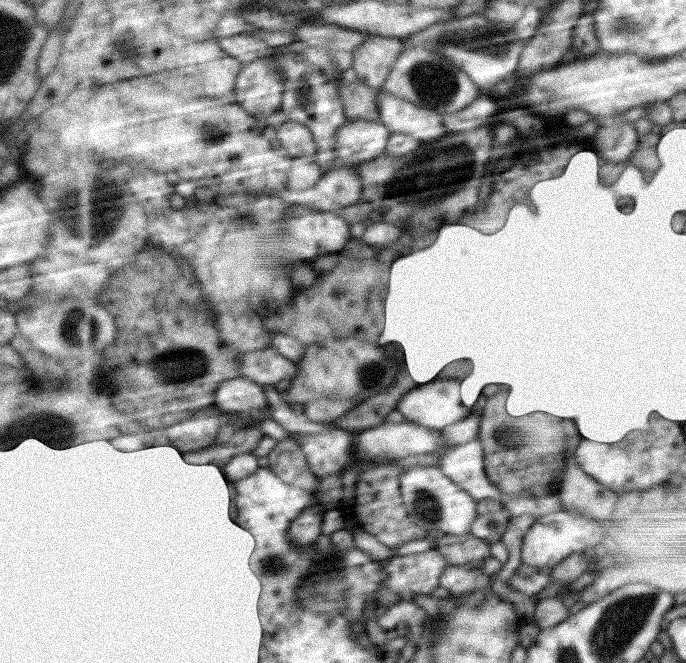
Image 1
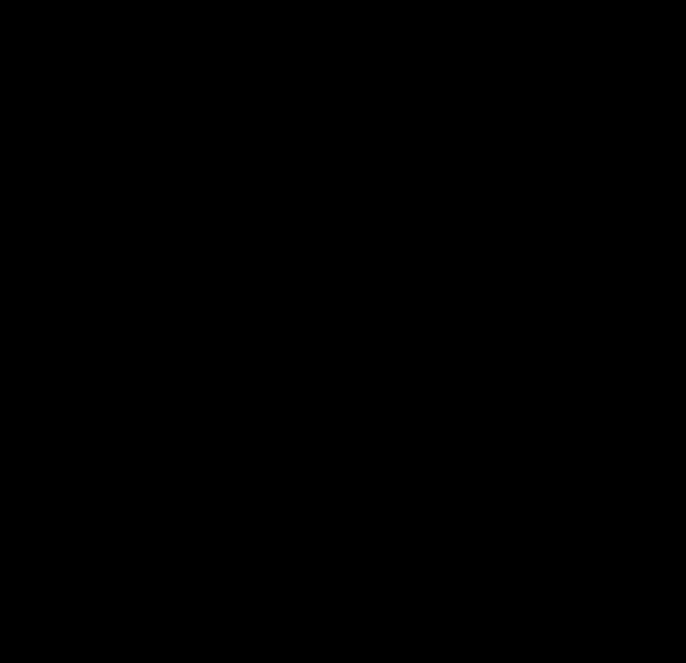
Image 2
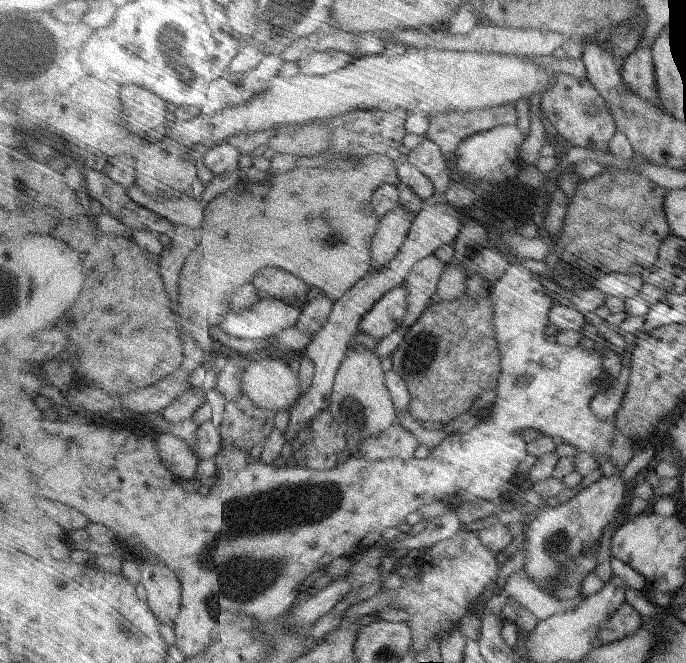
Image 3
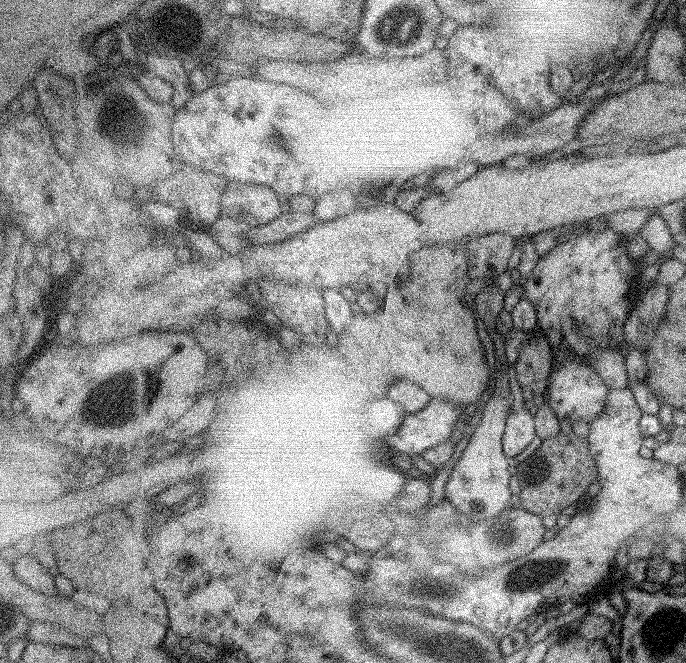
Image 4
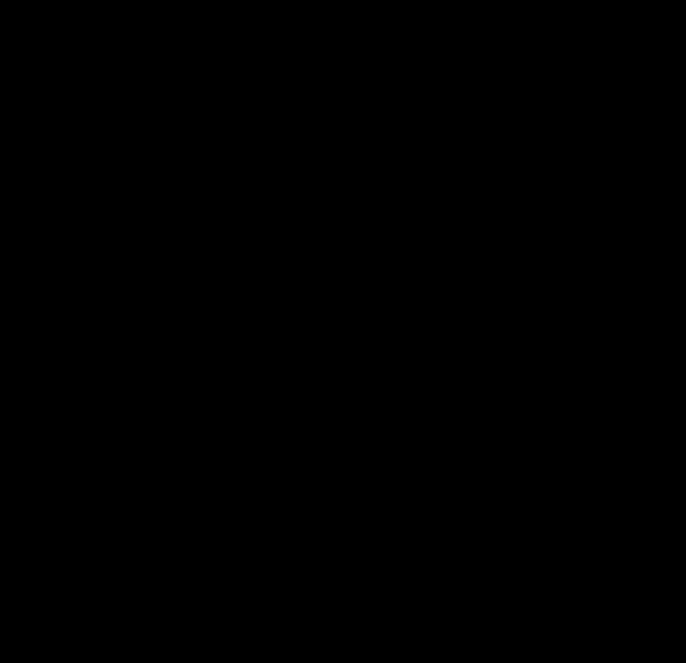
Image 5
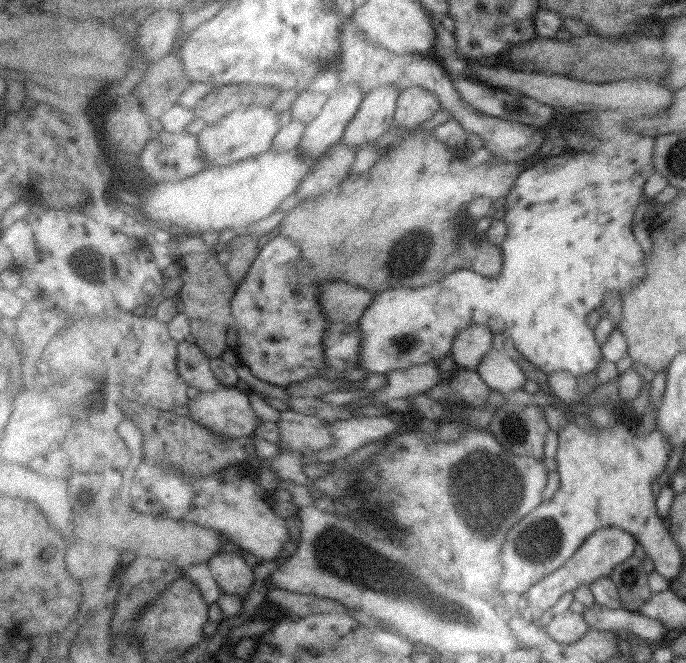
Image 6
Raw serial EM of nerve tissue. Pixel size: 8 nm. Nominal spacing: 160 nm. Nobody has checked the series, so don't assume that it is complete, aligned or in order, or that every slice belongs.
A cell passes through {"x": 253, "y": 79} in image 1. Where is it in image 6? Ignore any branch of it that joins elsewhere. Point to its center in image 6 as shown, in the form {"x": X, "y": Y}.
{"x": 243, "y": 135}

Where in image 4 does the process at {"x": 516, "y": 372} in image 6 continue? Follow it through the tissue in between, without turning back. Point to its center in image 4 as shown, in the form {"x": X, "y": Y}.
{"x": 521, "y": 430}

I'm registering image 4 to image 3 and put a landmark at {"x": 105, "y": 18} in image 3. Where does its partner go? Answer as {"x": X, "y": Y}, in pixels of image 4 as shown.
{"x": 200, "y": 102}

